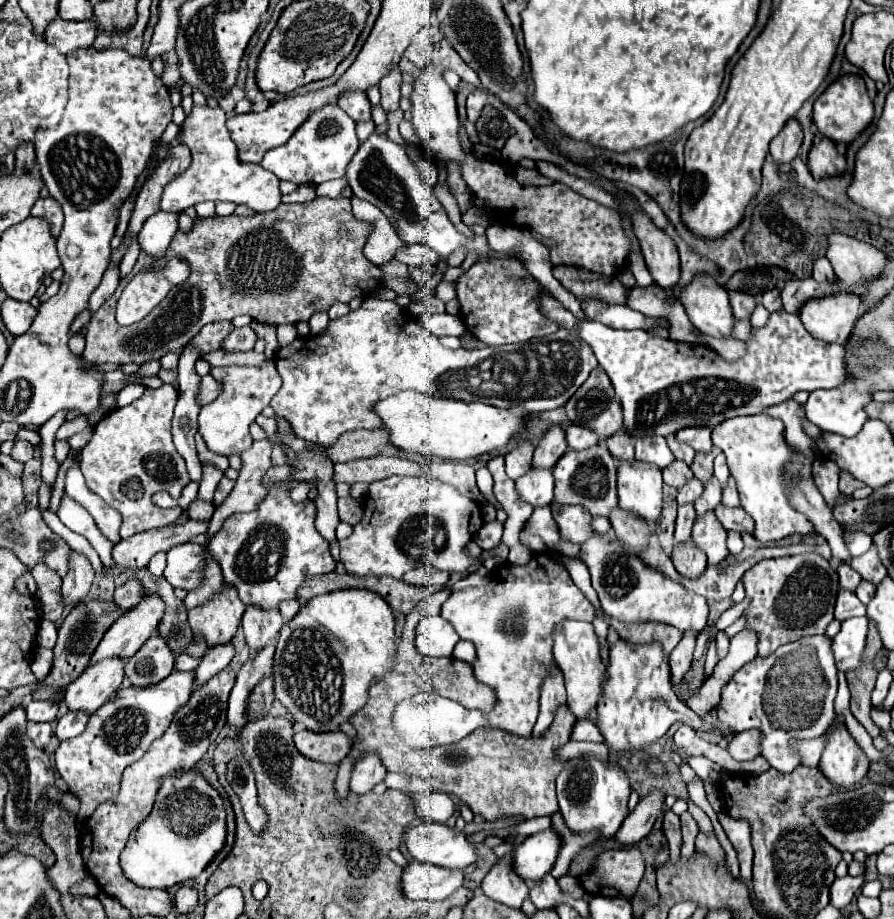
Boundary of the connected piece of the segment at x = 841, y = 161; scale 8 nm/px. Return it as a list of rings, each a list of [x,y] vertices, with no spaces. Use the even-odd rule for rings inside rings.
[[[821,138],[809,152],[809,166],[815,180],[841,176],[845,172],[845,156],[837,152],[837,146],[831,140]]]

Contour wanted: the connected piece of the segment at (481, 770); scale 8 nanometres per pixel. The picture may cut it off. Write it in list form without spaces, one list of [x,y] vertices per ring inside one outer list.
[[[449,590],[435,592],[421,600],[409,614],[403,626],[401,638],[397,638],[397,656],[391,674],[375,680],[369,686],[367,704],[351,716],[351,724],[357,730],[351,758],[361,760],[365,754],[377,754],[387,772],[403,772],[409,776],[423,778],[433,790],[455,794],[461,798],[473,812],[479,812],[485,820],[497,820],[501,816],[521,814],[525,818],[535,816],[551,816],[559,810],[555,798],[555,778],[563,770],[565,762],[555,760],[555,750],[571,740],[571,730],[575,724],[573,712],[567,704],[557,710],[553,718],[553,726],[549,726],[545,738],[517,738],[501,728],[483,726],[467,734],[463,740],[447,746],[435,746],[431,750],[423,750],[419,746],[407,744],[401,732],[395,728],[395,706],[419,692],[433,692],[445,698],[451,698],[465,708],[475,710],[493,710],[495,694],[489,686],[477,682],[473,674],[473,666],[469,662],[449,658],[429,658],[419,654],[415,648],[415,626],[425,616],[437,616],[441,612],[443,602],[449,598]]]

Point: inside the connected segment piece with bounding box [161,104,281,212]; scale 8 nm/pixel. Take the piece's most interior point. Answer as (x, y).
(215, 173)

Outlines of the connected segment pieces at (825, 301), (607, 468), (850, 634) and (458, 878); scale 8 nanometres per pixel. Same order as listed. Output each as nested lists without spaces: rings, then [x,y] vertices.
[[[839,292],[835,296],[823,296],[803,302],[797,316],[803,322],[805,330],[815,338],[845,344],[859,316],[859,306],[861,296]]]
[[[603,442],[581,452],[569,450],[553,466],[553,474],[555,474],[555,500],[559,504],[581,504],[593,516],[609,516],[609,512],[619,506],[615,458],[609,454],[609,448]]]
[[[847,618],[841,622],[841,630],[831,638],[831,650],[837,670],[849,672],[863,662],[867,638],[867,618]]]
[[[409,862],[401,874],[401,892],[411,900],[445,900],[463,886],[463,872],[421,862]]]

